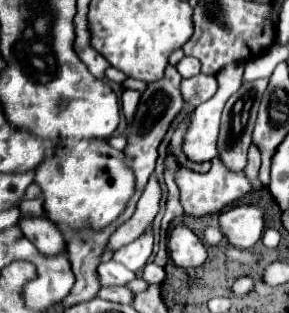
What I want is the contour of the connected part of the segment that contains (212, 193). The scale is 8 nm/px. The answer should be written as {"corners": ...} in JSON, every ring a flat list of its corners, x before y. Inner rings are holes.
{"corners":[[166,149,166,161,164,161,164,169,166,171,174,171,174,181,180,189,180,203,186,215,192,217,202,217,208,213,218,213,222,207,226,207,228,203,244,197,248,191,252,191,252,183,248,181,244,171,230,171,222,159,214,159,212,161,212,169,208,173,194,173,182,165,176,163,176,157,172,155,170,149]]}

